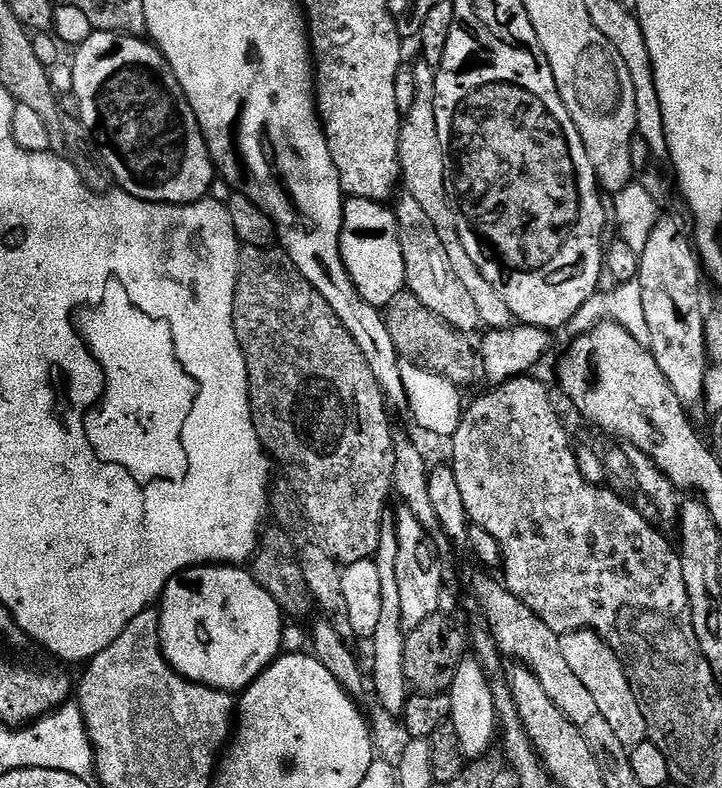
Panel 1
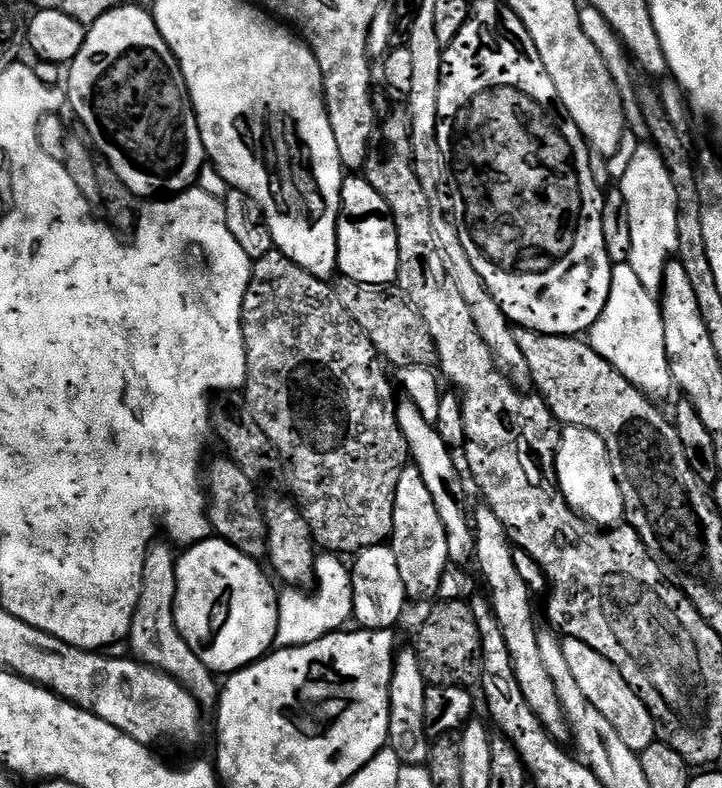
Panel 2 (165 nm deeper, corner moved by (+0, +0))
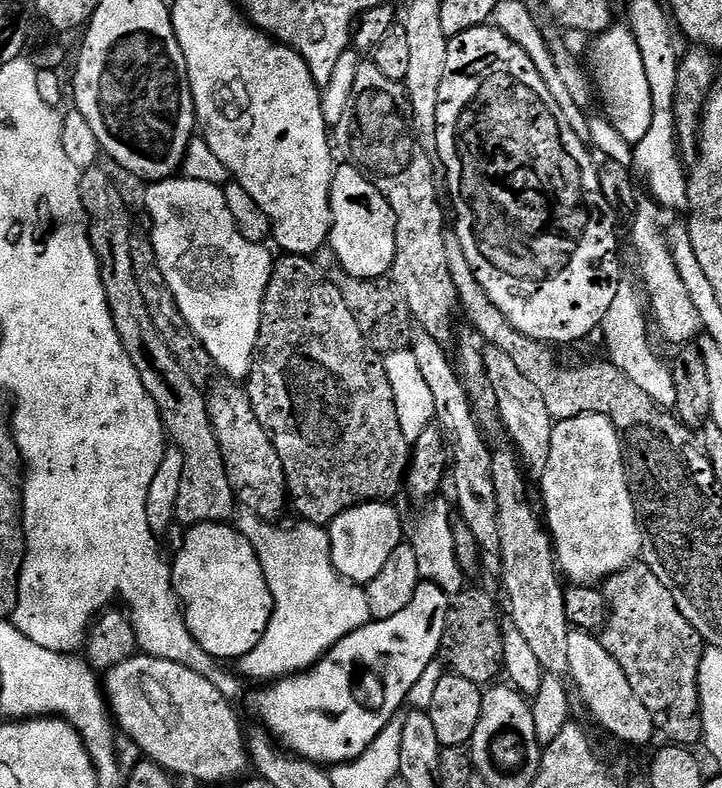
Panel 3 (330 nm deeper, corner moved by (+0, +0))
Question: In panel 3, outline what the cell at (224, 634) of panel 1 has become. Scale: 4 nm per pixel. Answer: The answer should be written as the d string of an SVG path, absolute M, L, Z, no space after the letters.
M231 523L194 524L185 532L188 533L180 544L180 553L172 564L170 575L176 597L182 605L186 626L198 646L202 646L202 650L215 660L239 661L240 657L250 654L258 642L262 642L262 634L266 634L266 626L272 617L272 595L262 574L262 566L254 554L254 546L250 546L250 542L246 542L246 538Z

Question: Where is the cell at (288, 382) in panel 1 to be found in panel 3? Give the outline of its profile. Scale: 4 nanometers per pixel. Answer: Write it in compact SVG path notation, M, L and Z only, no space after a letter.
M284 254L273 263L270 282L266 286L264 305L262 306L262 322L256 343L256 353L252 355L252 369L246 381L246 391L250 402L254 406L254 414L258 414L258 422L268 431L269 438L274 442L278 454L282 458L282 466L288 483L290 504L301 521L310 524L329 525L332 519L342 514L347 508L356 504L369 504L375 500L391 501L392 496L402 492L402 485L406 480L408 462L410 459L410 442L406 434L402 434L402 426L398 426L398 410L394 402L394 390L390 390L390 378L386 378L384 362L379 352L373 352L368 347L362 330L358 330L358 322L346 306L342 294L333 286L323 272L316 266L315 259L307 256Z

